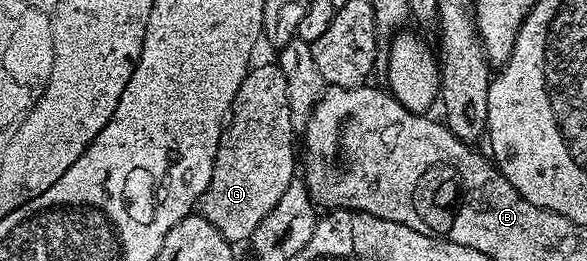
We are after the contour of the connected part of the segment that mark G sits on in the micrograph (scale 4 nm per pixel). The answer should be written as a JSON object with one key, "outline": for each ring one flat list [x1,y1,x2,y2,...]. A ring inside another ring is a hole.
{"outline":[[277,63,250,68,233,100,223,129,211,183,200,199,199,213,230,243,248,242,255,227,279,203,283,191,295,179,293,173,295,126,287,99,287,79]]}

